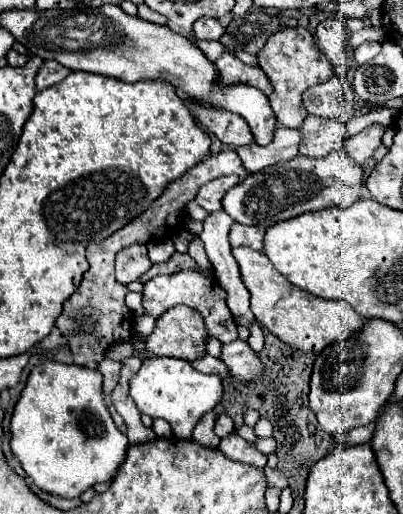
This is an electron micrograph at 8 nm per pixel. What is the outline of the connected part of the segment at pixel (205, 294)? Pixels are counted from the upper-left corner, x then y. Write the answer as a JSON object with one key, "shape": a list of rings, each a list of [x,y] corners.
{"shape":[[[180,271],[180,273],[172,273],[172,275],[158,275],[158,277],[152,277],[150,281],[146,281],[144,291],[142,291],[142,305],[144,305],[144,311],[152,317],[160,317],[162,311],[166,311],[174,305],[192,307],[192,309],[200,311],[202,317],[206,317],[206,327],[212,337],[220,339],[222,343],[230,343],[230,341],[238,339],[238,327],[236,327],[234,317],[226,309],[224,297],[226,297],[226,293],[222,291],[222,287],[218,285],[216,279],[202,277],[202,275],[198,275],[198,271]]]}

